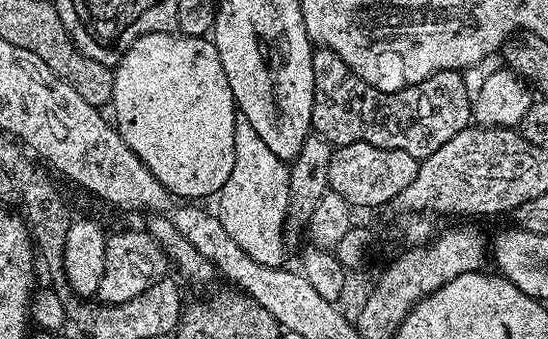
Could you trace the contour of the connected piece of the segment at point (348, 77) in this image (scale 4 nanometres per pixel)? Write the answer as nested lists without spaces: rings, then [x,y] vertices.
[[[319,47],[311,54],[313,59],[313,109],[312,130],[324,137],[332,147],[364,141],[373,147],[409,151],[417,158],[428,157],[437,147],[449,143],[448,137],[437,137],[437,141],[427,135],[405,135],[405,125],[411,119],[411,109],[407,109],[407,89],[396,93],[382,93],[362,79],[347,66],[337,54]]]

